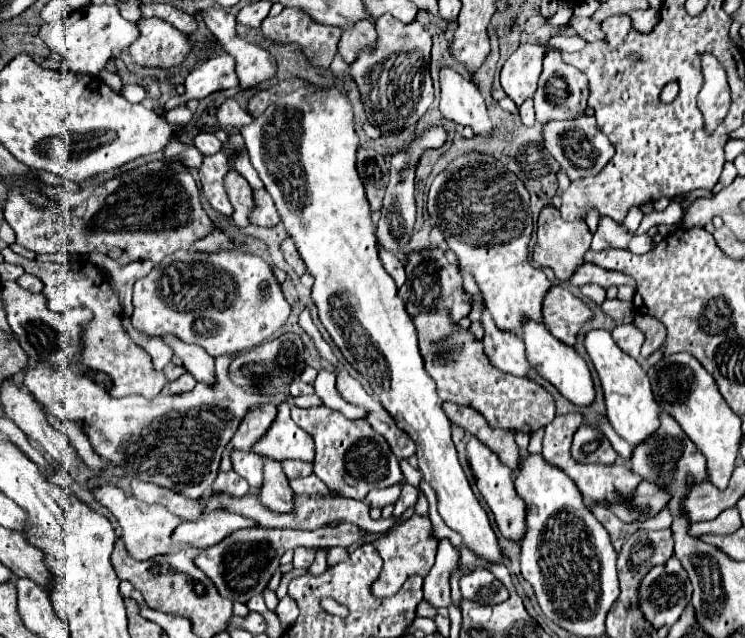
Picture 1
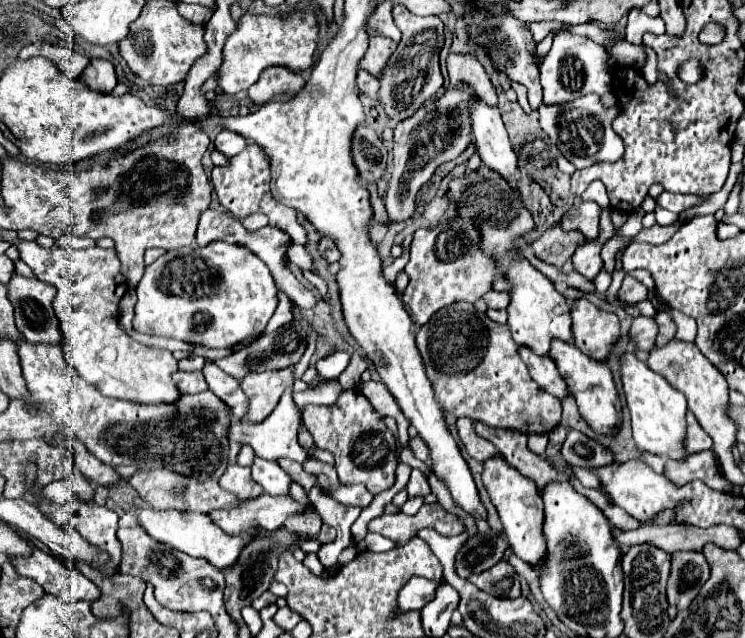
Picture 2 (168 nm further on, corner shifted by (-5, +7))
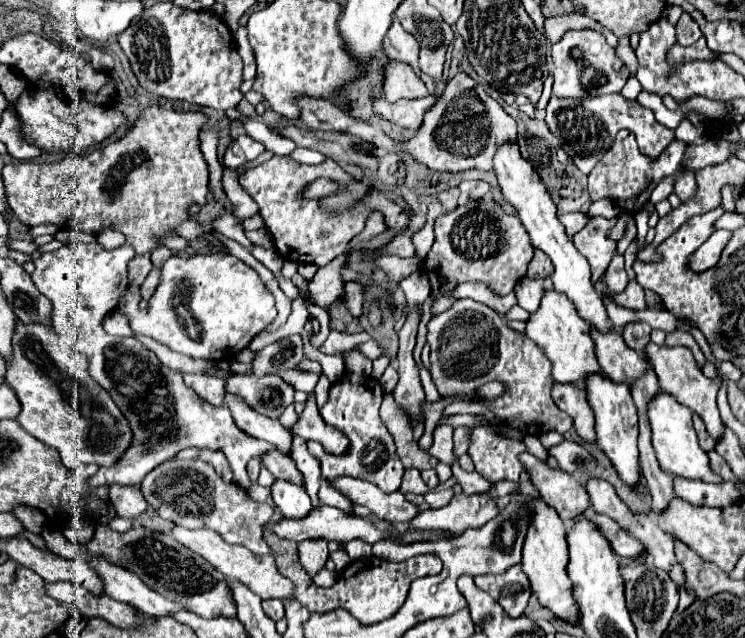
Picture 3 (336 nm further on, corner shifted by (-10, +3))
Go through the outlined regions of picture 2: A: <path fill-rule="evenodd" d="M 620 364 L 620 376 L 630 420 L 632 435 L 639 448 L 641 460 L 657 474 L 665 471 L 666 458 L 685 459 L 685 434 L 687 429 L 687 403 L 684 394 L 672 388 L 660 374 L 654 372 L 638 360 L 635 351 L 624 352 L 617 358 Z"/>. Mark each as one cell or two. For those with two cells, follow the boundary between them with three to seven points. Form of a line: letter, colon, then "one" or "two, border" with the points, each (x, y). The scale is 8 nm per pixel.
A: two, border (640, 451), (646, 450), (652, 454), (663, 454), (666, 457)

